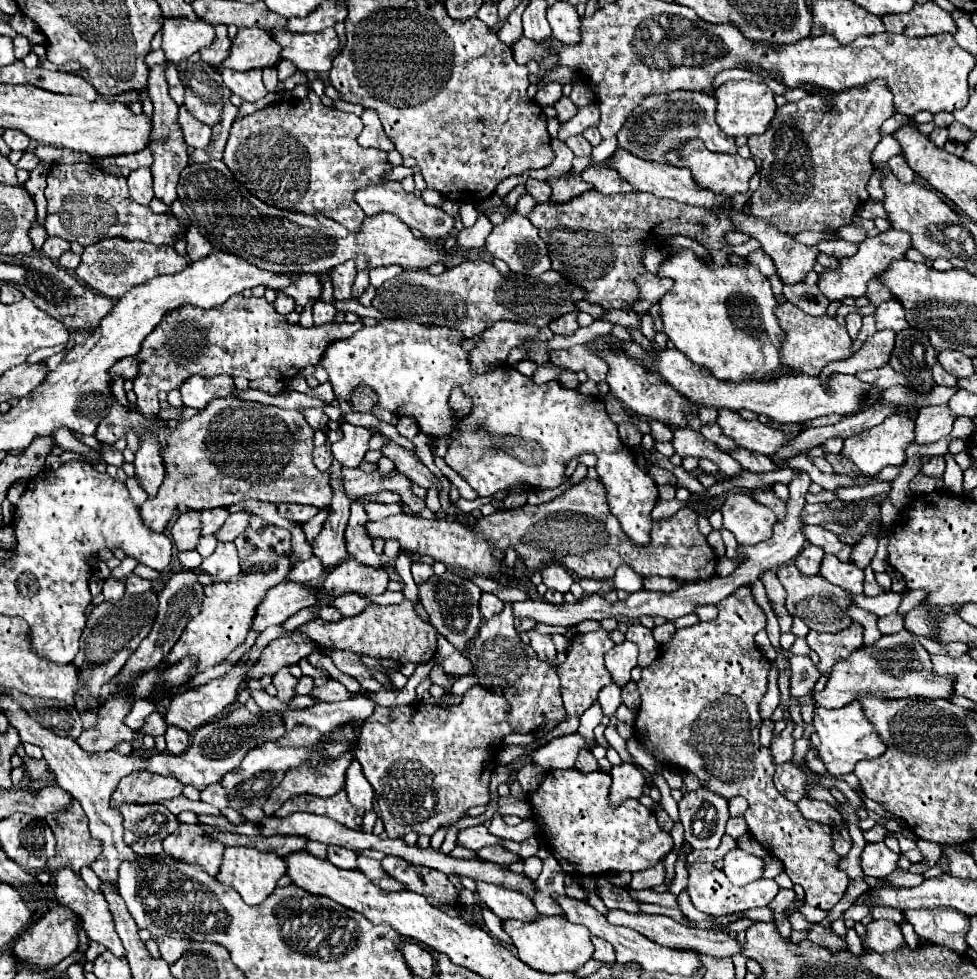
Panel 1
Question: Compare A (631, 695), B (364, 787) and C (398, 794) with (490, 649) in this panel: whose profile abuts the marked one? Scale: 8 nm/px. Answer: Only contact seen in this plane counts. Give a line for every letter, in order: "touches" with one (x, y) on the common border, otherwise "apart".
A: apart
B: apart
C: touches (503, 698)

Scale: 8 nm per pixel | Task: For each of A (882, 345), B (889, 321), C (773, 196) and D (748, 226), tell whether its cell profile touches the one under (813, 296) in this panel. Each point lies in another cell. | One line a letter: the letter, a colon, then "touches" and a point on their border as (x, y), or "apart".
A: apart
B: apart
C: apart
D: touches (793, 283)

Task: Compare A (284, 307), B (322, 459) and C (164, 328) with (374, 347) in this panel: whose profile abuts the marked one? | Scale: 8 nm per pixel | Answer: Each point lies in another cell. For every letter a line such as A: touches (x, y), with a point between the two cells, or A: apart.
A: apart
B: apart
C: touches (338, 340)

